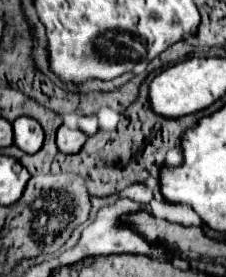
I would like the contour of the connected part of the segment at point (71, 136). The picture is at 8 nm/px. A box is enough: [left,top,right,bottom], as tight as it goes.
[57,125,87,155]

